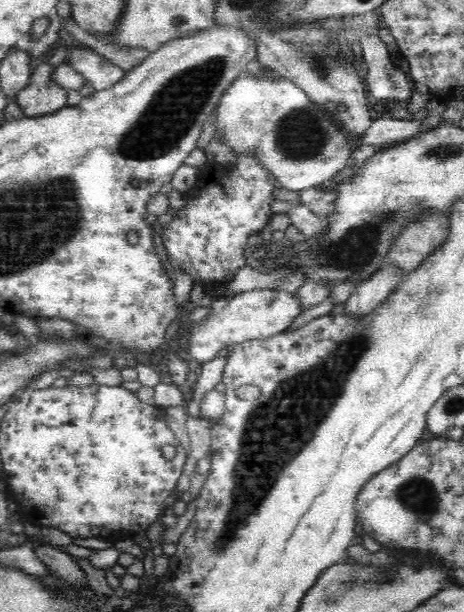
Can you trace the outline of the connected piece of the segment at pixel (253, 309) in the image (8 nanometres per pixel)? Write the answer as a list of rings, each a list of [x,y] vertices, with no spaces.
[[[248,290],[232,298],[220,296],[208,304],[209,315],[199,323],[192,320],[193,327],[188,334],[188,349],[195,360],[205,363],[218,357],[222,348],[250,339],[263,339],[287,330],[288,326],[304,312],[306,305],[292,293],[274,290]]]

